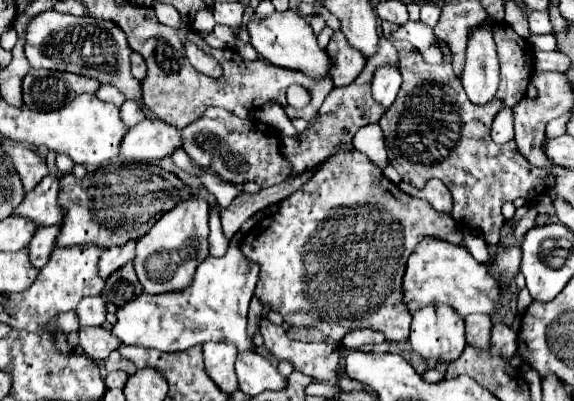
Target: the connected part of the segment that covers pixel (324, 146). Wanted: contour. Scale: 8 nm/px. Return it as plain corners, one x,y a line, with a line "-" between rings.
380,36
380,42
378,42
378,50
372,58
368,58
368,64
366,68
362,70
362,74
348,86
344,88
334,88
324,104
324,108
320,110
320,114
314,118
314,122
308,124
306,132
302,132
298,138
282,138
282,152
284,152
284,158
288,158
294,166
294,176
296,174
302,174
306,168
310,166
316,166
318,162
326,160
328,156
336,154
338,150
354,150
354,144
352,144
352,138
356,134
358,128
366,126
366,124
372,124
372,122
378,122
382,118
382,114
386,112
374,98
372,98
372,92
370,92
370,84
372,84
372,78
374,78
374,72
380,68
380,66
390,66
394,64
396,68
400,66
398,62
398,50
394,48
394,44

